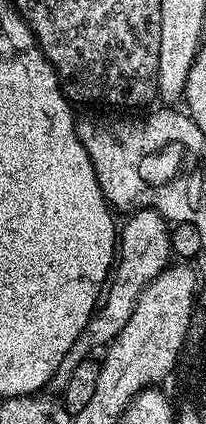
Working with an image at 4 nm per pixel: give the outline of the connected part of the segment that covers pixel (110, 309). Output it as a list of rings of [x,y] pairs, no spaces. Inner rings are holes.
[[[153,208],[136,209],[130,216],[133,217],[126,224],[122,223],[119,228],[119,251],[115,256],[115,275],[97,311],[87,322],[83,334],[79,334],[75,346],[67,350],[55,377],[58,385],[63,386],[67,378],[71,378],[71,370],[79,366],[79,362],[83,362],[92,353],[89,352],[92,348],[100,349],[102,346],[108,346],[117,337],[119,330],[127,326],[127,318],[131,318],[131,310],[135,310],[135,302],[141,291],[163,269],[170,267],[173,256],[173,247],[169,241],[170,221],[159,215]]]

